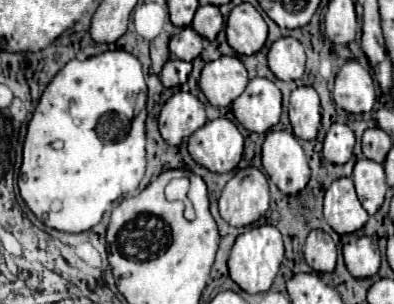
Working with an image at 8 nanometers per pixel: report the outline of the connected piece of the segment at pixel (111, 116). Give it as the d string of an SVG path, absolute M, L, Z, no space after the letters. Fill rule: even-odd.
M117 49L117 51L105 51L101 55L95 55L95 57L89 57L85 61L77 61L77 59L71 59L55 77L53 81L45 87L41 99L39 99L39 105L29 121L29 127L27 127L27 137L25 137L25 145L23 145L23 163L21 163L21 173L19 173L19 193L25 201L25 205L33 211L33 215L47 227L51 229L57 229L57 231L65 231L65 233L83 233L83 231L89 231L91 227L95 227L103 213L111 207L113 201L117 201L119 197L127 195L127 193L133 193L137 191L143 175L145 175L145 119L147 119L147 111L145 107L137 113L137 97L139 93L147 93L147 85L145 85L145 77L143 77L143 71L141 71L141 63L137 61L137 57L133 57L131 53L123 51L123 49ZM51 143L61 143L61 149L59 151L53 151Z

